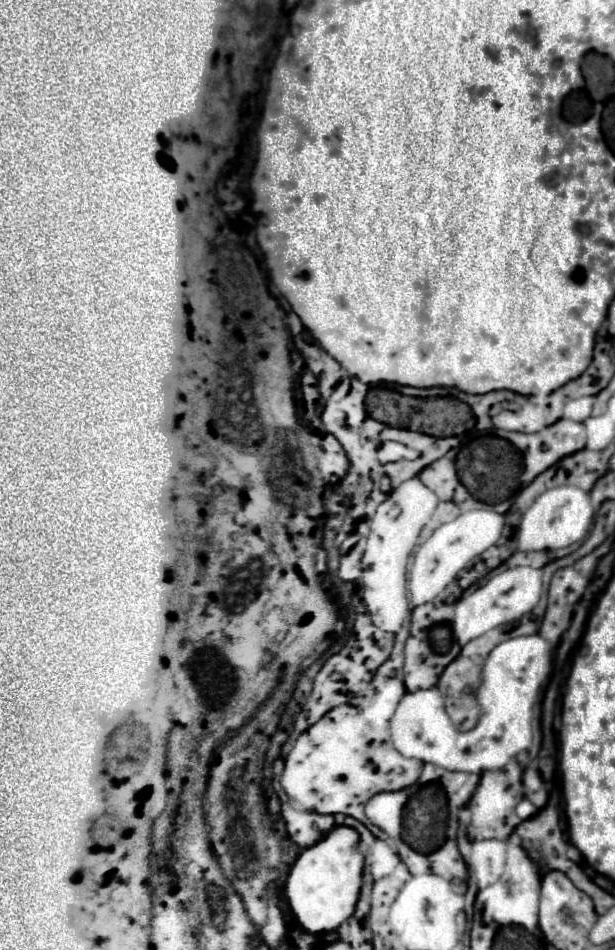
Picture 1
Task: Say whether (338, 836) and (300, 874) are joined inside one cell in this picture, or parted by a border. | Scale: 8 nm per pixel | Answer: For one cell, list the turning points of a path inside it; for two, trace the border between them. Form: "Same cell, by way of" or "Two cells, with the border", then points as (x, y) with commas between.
Same cell, by way of (311, 872)

